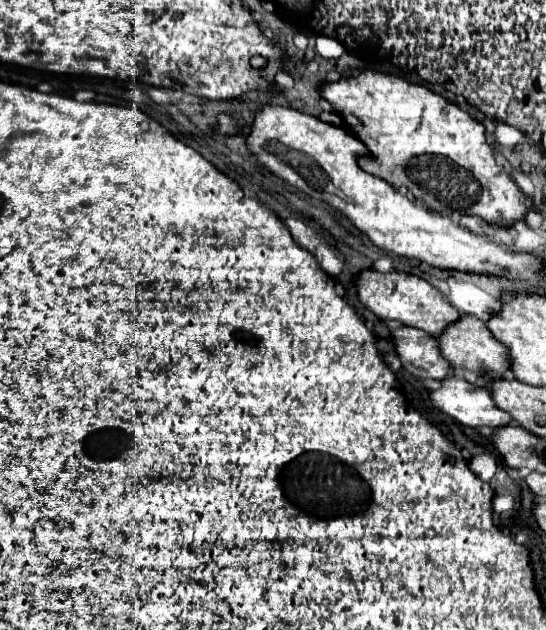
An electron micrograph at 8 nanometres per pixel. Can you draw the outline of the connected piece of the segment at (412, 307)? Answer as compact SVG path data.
M376 269L360 273L360 277L354 283L358 291L358 299L362 305L366 305L370 311L374 311L380 319L390 319L390 321L400 321L408 327L422 329L434 337L442 335L450 323L456 323L462 317L462 311L452 307L446 297L430 285L426 279L410 275L410 273L380 273Z

